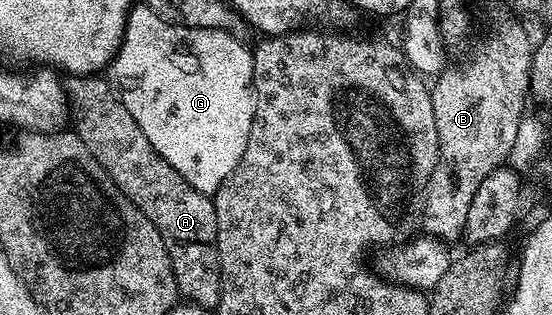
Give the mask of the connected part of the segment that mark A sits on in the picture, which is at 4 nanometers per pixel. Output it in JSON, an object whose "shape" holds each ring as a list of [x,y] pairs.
{"shape":[[[70,75],[62,81],[73,132],[78,134],[84,147],[88,147],[96,163],[104,167],[112,183],[116,183],[123,195],[154,222],[169,253],[176,251],[180,243],[186,243],[186,247],[194,245],[196,251],[198,241],[218,243],[218,224],[213,200],[205,193],[197,193],[159,153],[154,152],[144,131],[140,131],[136,119],[132,119],[123,98],[115,92],[111,82],[103,77]]]}

